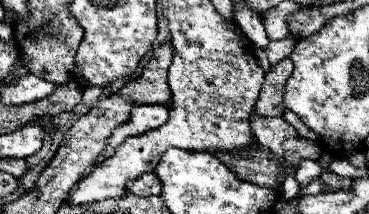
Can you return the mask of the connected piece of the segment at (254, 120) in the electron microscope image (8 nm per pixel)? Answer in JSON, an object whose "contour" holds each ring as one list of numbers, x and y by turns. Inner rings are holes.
{"contour":[[255,112,251,116,251,128,253,128,255,140,265,148,269,148,282,163,283,140,297,136,295,128,289,122,283,122,281,118,261,118]]}

